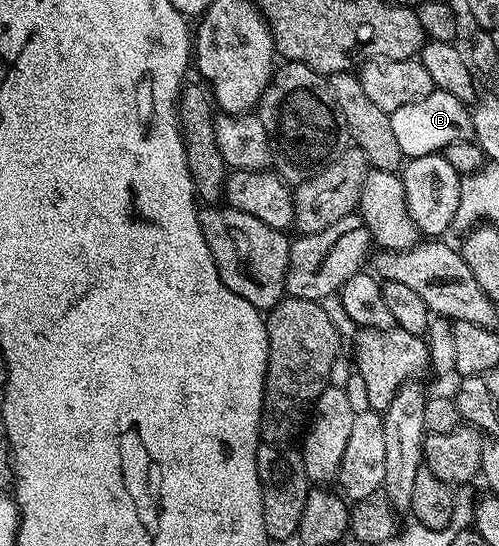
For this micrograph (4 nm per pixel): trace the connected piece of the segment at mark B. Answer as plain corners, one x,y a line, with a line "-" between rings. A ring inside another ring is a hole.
435,88
434,92
416,103
404,103
404,107
396,107
396,111
389,115
396,143
400,143
400,151
406,159
442,153
452,143
468,141
474,136
474,124
467,102
440,88

